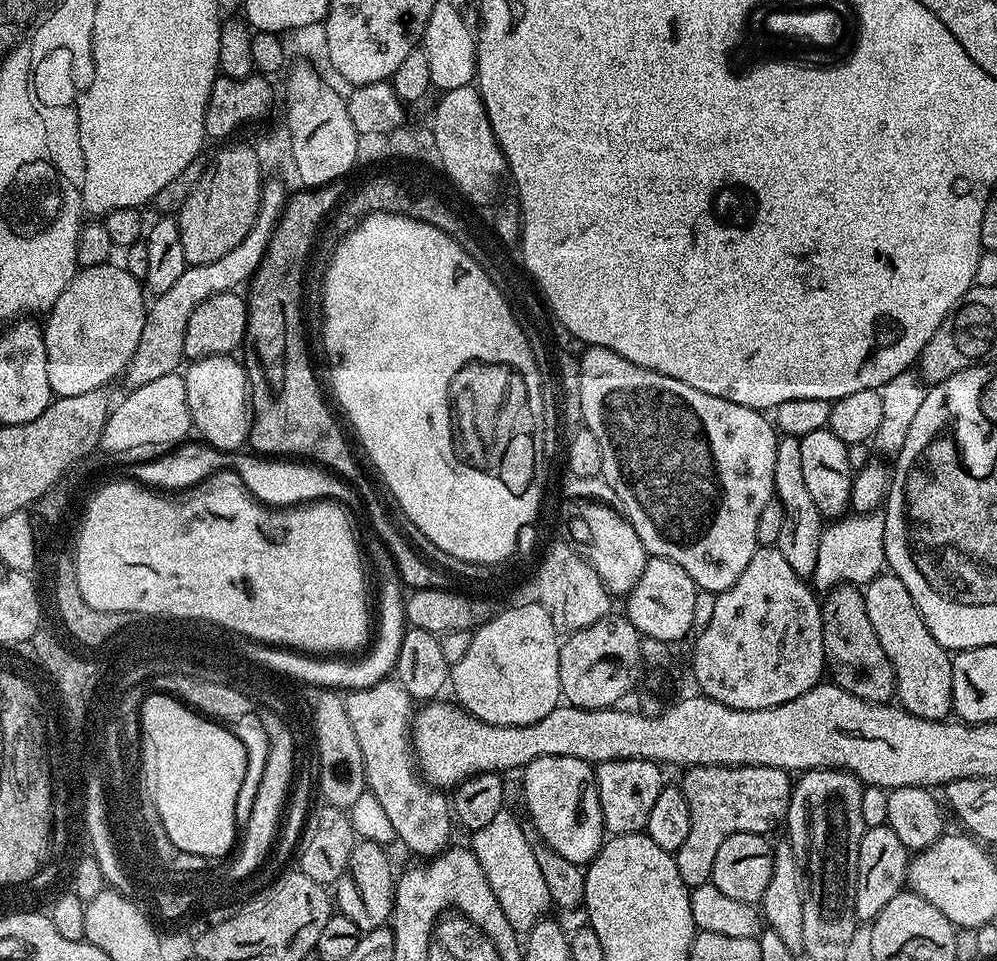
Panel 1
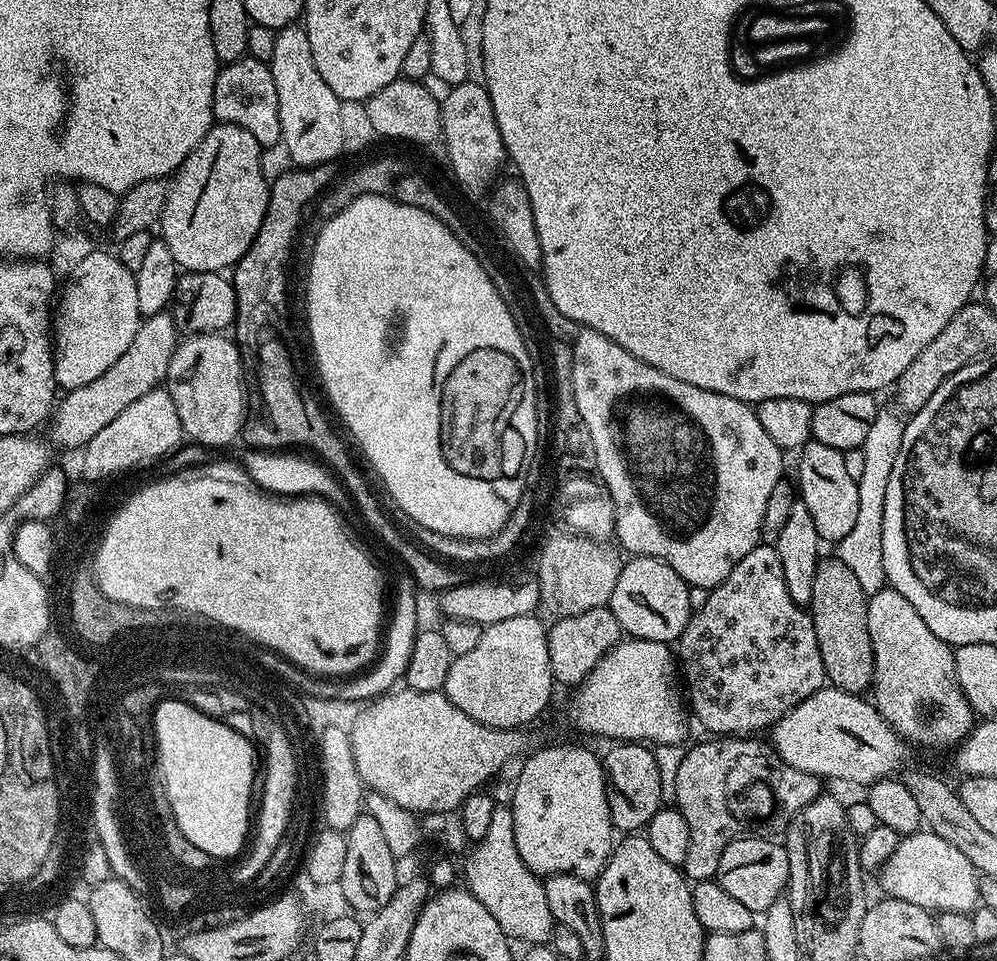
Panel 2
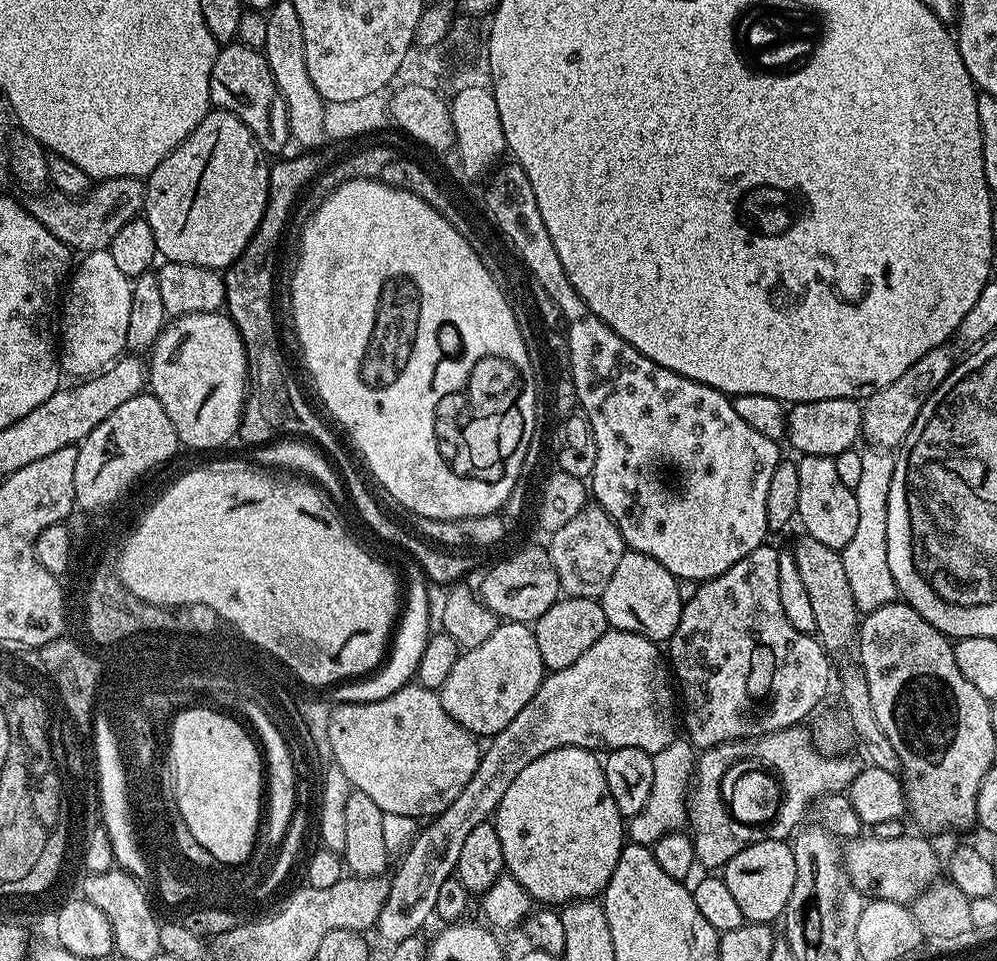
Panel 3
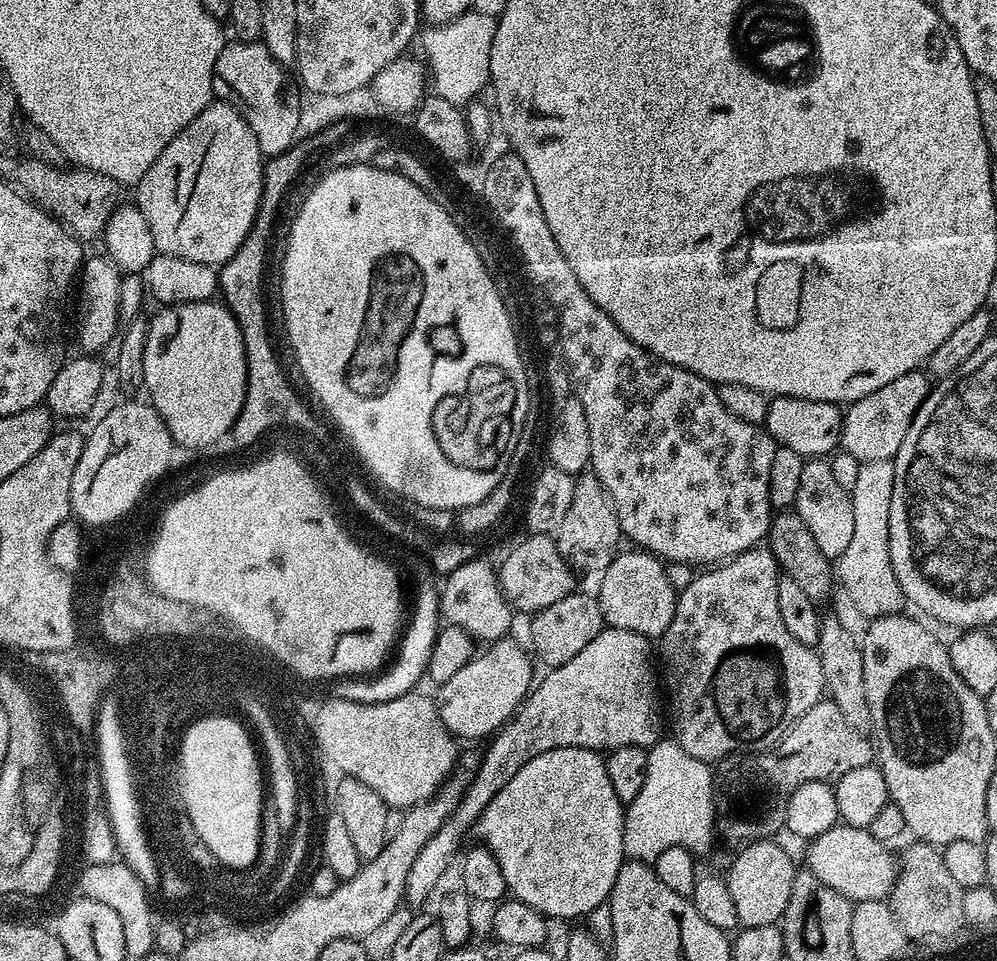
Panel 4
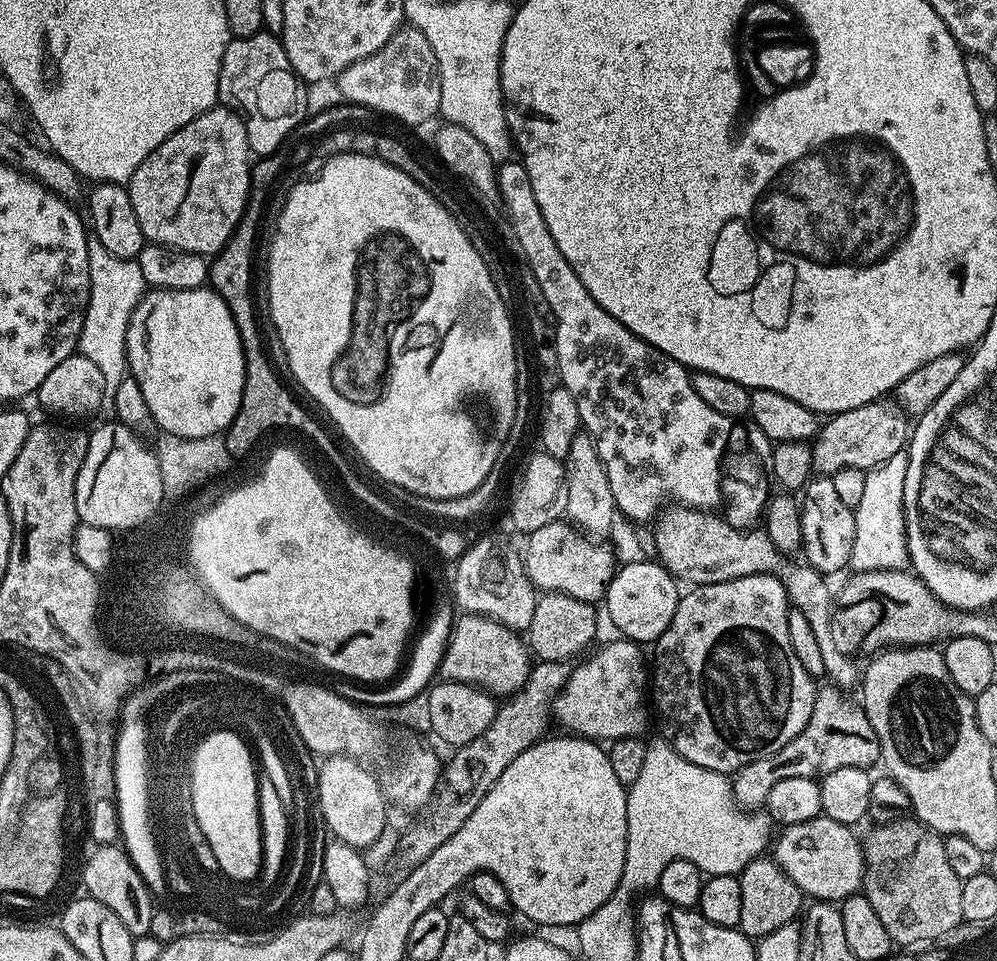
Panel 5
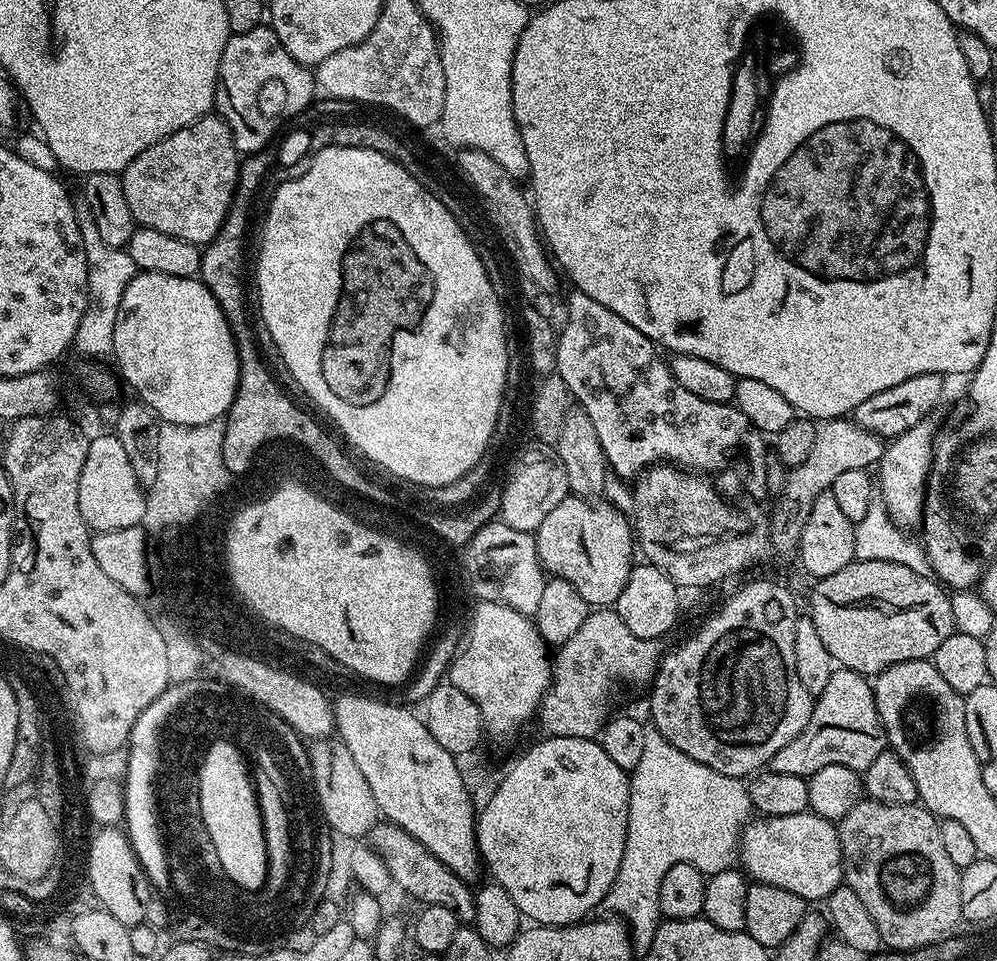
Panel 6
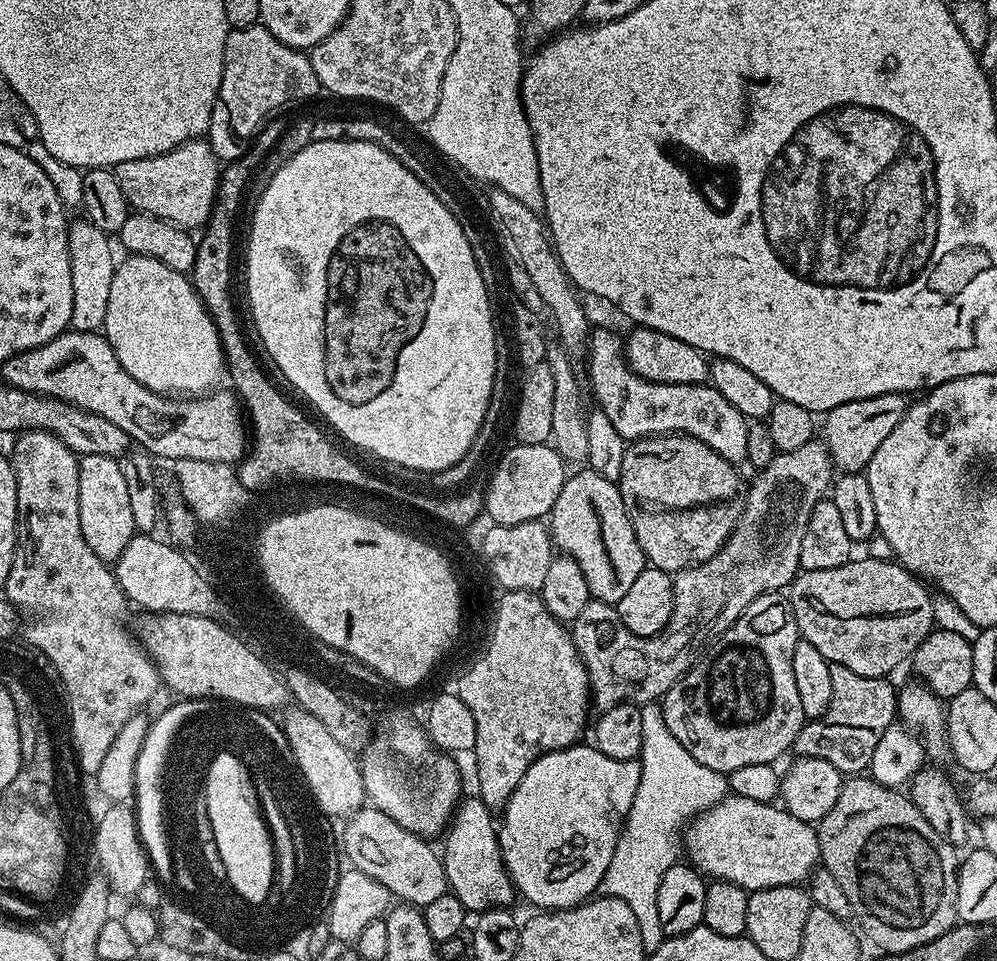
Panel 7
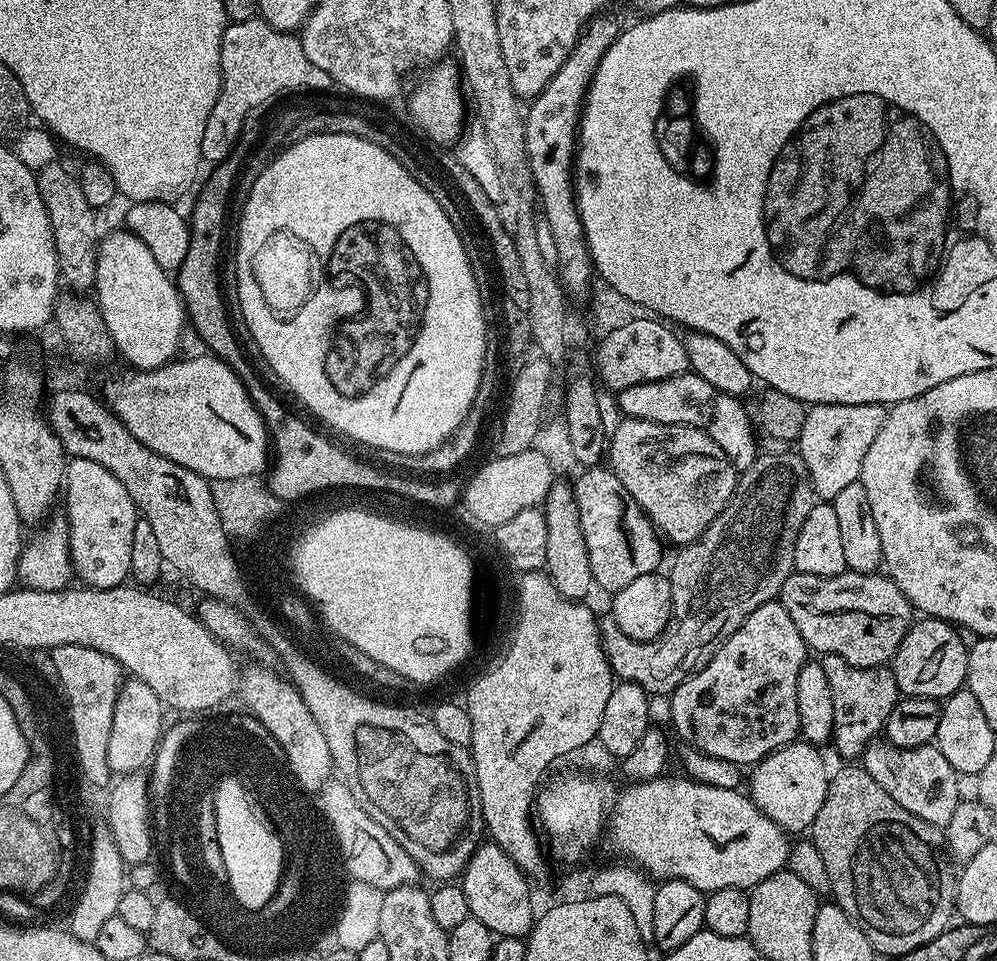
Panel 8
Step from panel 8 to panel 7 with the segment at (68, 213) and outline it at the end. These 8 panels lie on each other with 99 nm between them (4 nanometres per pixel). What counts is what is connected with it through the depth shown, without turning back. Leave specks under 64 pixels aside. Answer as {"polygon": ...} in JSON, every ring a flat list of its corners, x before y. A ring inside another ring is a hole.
{"polygon":[[87,222,73,223,69,227,70,272,73,279,74,307,71,311,70,326,76,332,99,331,109,302,110,285,116,273,116,257,112,254,109,235]]}

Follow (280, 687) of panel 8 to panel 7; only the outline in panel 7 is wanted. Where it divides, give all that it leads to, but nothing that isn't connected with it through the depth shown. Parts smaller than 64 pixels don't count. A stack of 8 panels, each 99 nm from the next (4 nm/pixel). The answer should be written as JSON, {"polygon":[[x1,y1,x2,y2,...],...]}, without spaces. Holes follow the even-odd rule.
{"polygon":[[292,706,284,714,282,727,295,767,300,776,304,775,304,780,312,791,311,799,319,806,320,811,347,818,359,808,365,807,364,783,354,756,352,760,353,753,344,748,342,742,337,742,334,734,330,734,330,730,326,730,326,726,322,726,322,722,318,722,318,718,314,718,314,714,310,714,305,708]]}

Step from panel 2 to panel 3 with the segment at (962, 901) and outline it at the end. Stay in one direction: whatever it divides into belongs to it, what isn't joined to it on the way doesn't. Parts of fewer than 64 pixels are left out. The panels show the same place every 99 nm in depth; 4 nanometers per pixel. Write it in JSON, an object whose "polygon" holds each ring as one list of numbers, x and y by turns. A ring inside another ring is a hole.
{"polygon":[[864,834,849,839,842,848,842,863,850,882,868,898,896,900,902,905,915,900,937,883,936,875,942,872,941,857,939,860,935,850,923,840,925,837,920,836,905,834,880,840,873,834]]}

